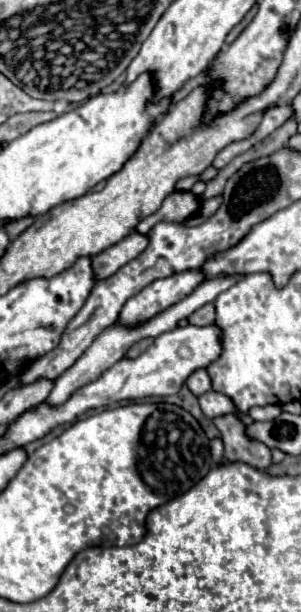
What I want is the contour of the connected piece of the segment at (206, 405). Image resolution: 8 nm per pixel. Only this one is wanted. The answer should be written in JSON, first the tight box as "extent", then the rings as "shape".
{"extent":[198,390,240,418],"shape":[[[214,390],[204,392],[202,396],[198,396],[198,402],[200,402],[202,412],[204,412],[208,418],[216,418],[216,416],[228,414],[228,412],[240,416],[240,414],[236,412],[234,402],[232,402],[228,396],[224,396],[224,394],[220,394],[220,392],[214,392]]]}

